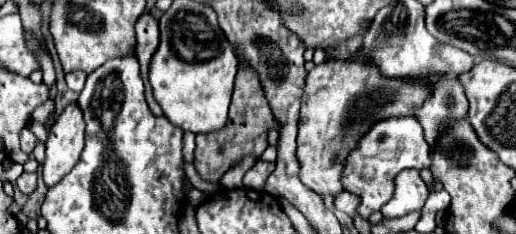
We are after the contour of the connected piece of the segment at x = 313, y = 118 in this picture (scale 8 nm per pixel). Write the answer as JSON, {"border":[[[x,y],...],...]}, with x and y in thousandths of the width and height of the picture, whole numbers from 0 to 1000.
{"border":[[[705,141],[674,158],[667,192],[651,209],[628,209],[636,252],[612,278],[593,329],[593,380],[578,509],[578,697],[581,774],[616,833],[651,842],[663,825],[659,739],[671,705],[671,671],[694,628],[698,594],[748,500],[798,491],[798,449],[814,449],[829,415],[822,363],[798,363],[798,346],[752,346],[736,329],[736,295],[713,278],[713,261],[674,261],[682,226],[698,226],[698,175]]]}

